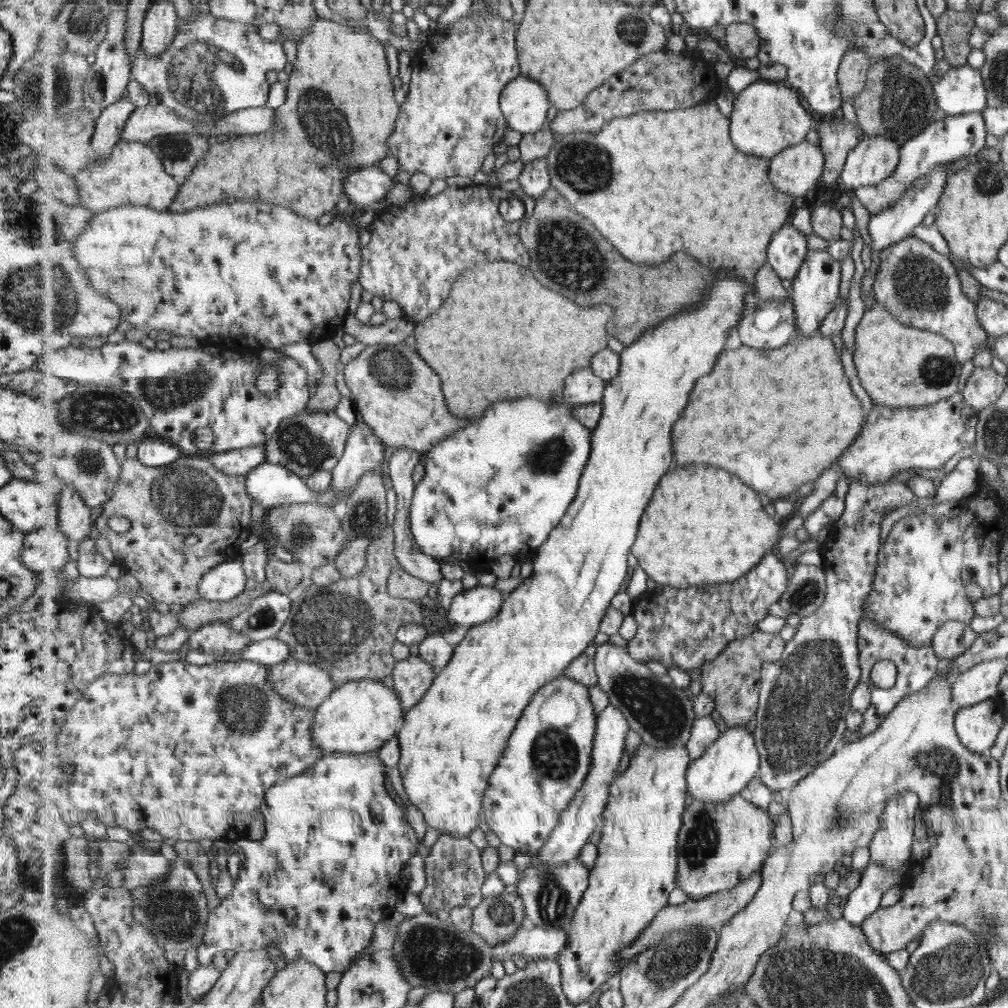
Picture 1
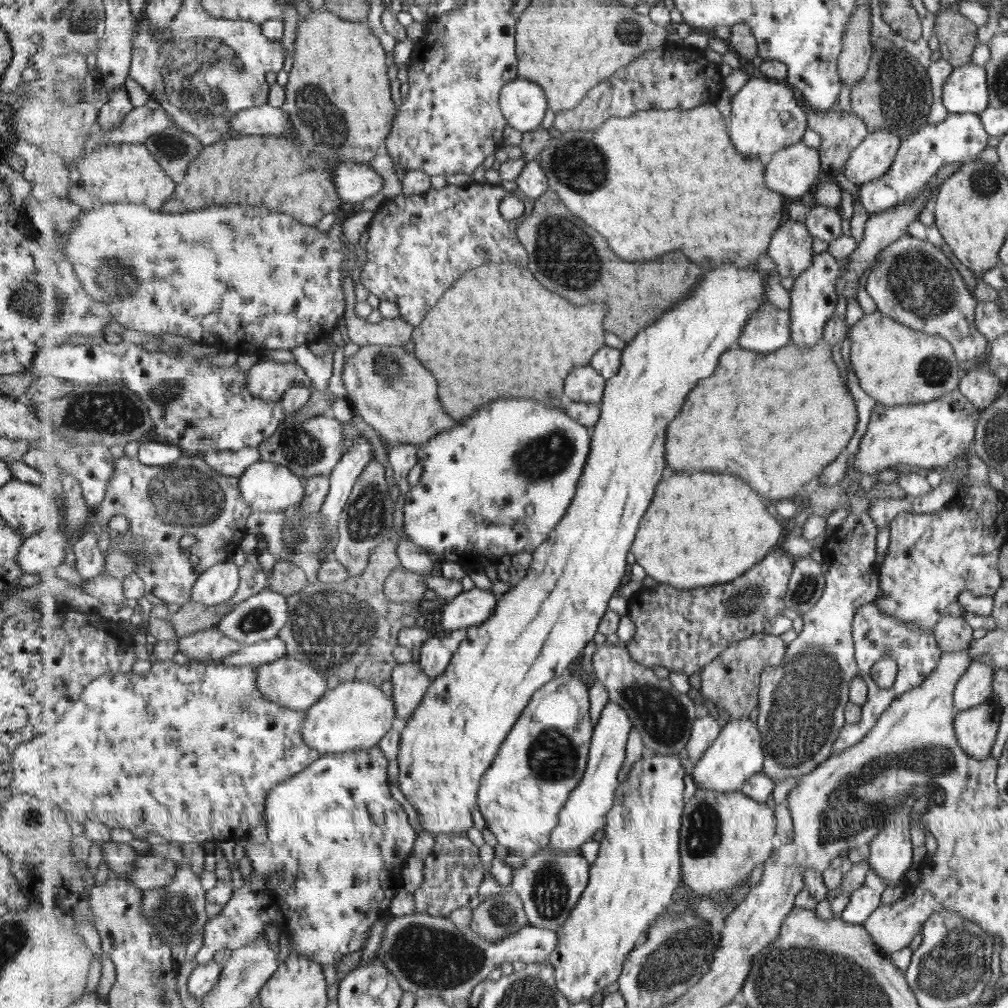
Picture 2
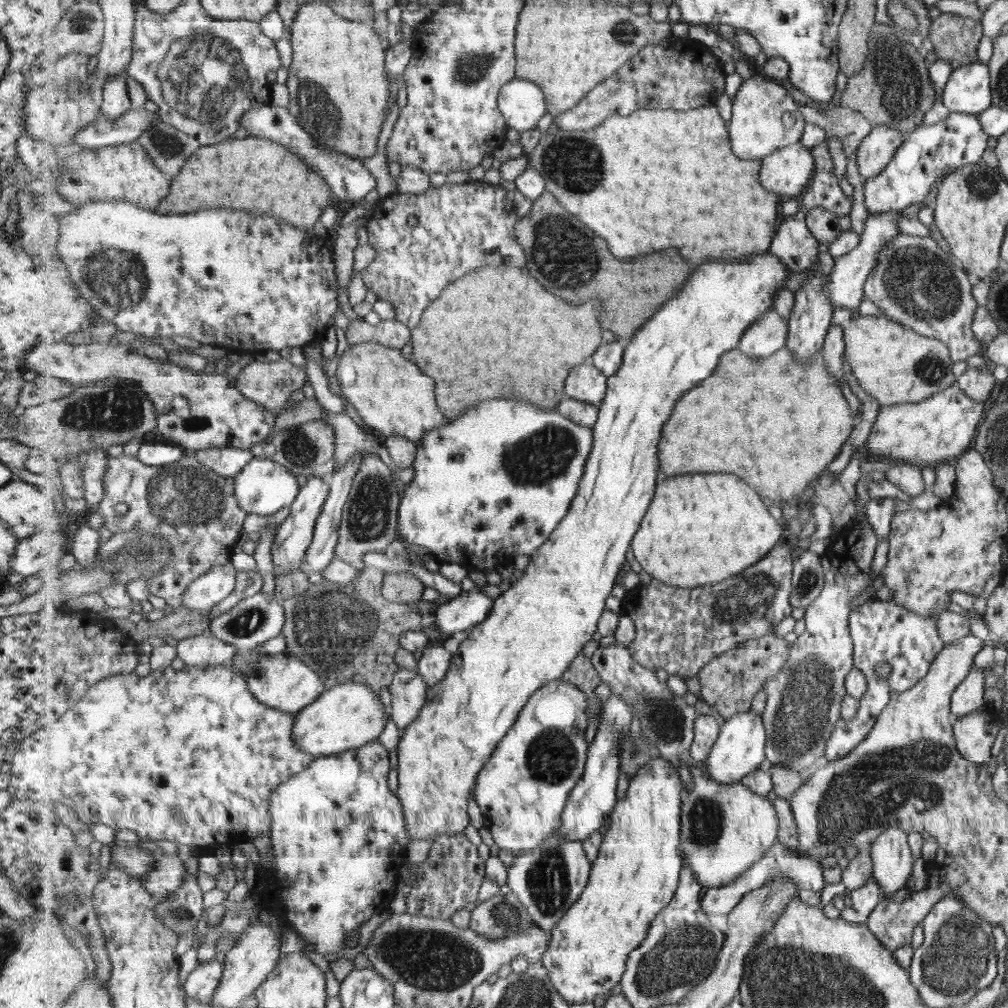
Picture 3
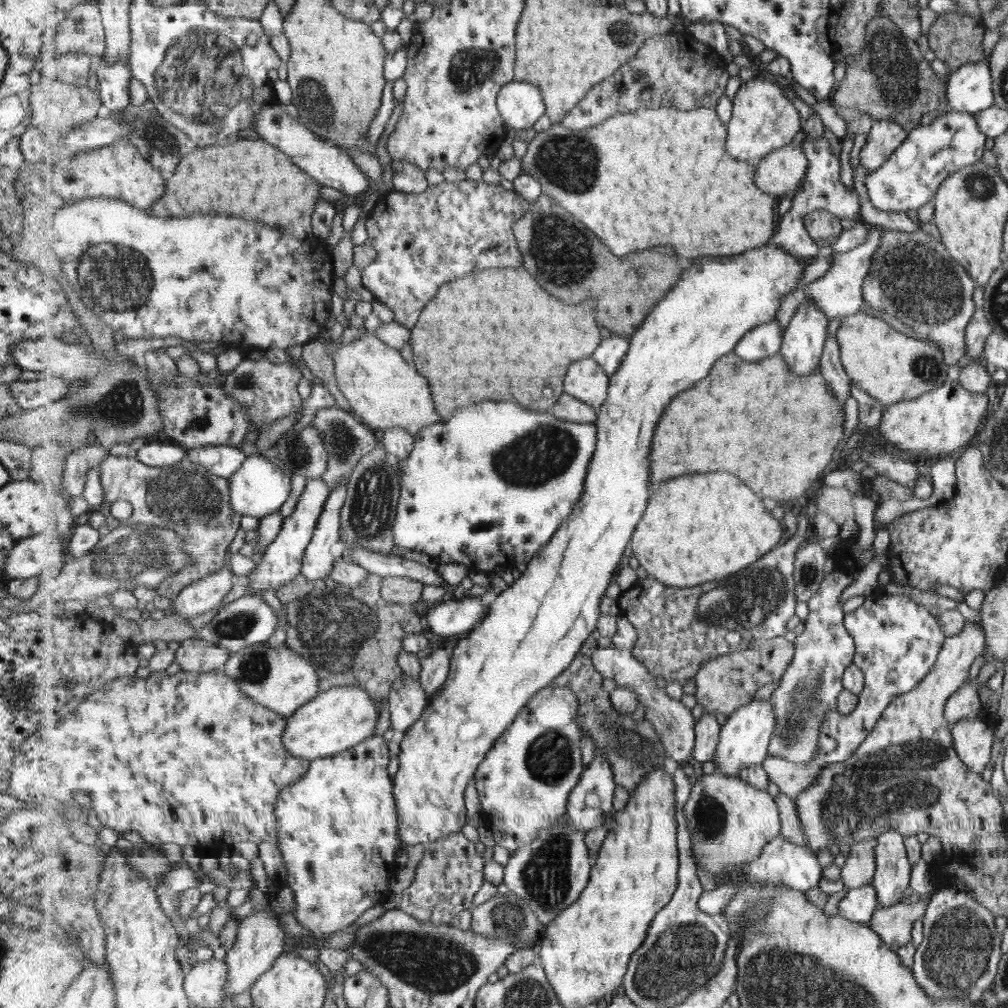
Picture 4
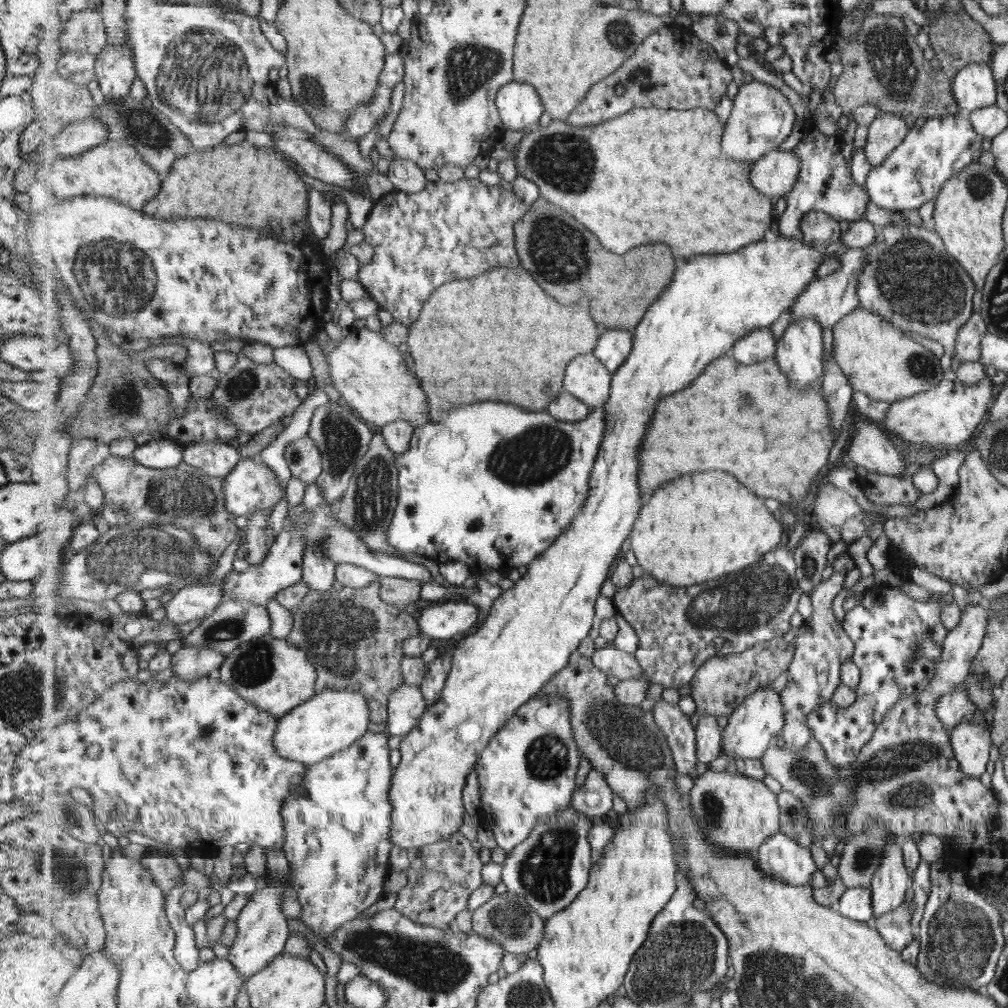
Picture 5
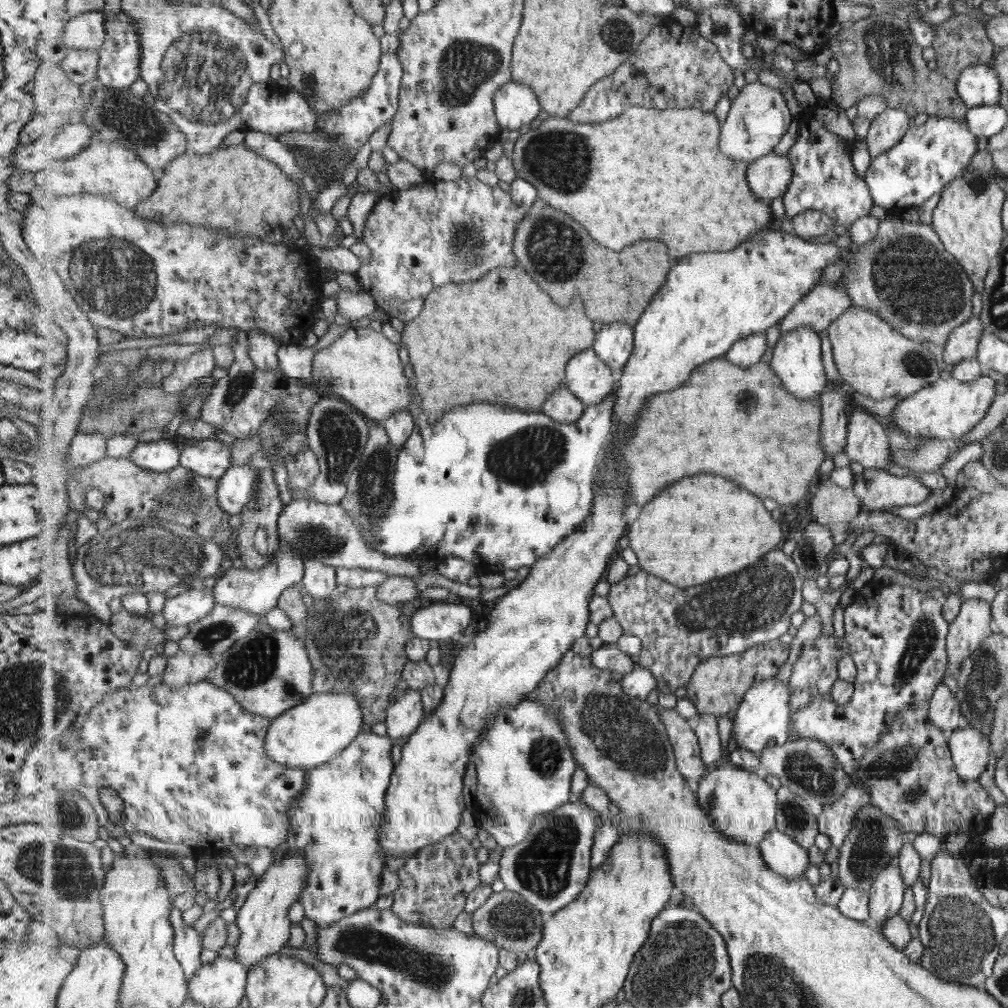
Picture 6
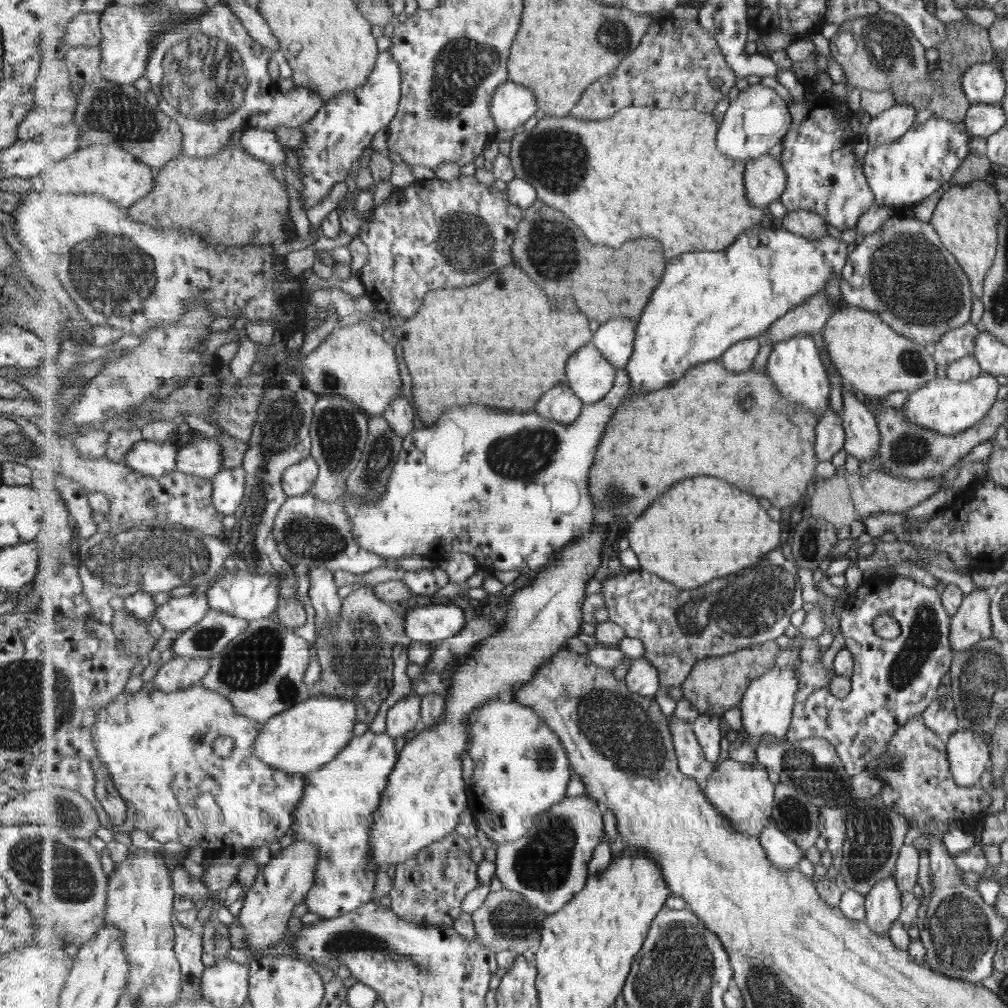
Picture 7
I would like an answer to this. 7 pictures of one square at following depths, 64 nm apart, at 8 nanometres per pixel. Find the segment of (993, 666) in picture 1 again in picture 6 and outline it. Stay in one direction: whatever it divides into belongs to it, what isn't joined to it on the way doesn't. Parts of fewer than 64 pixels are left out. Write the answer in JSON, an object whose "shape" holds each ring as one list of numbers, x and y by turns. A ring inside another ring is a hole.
{"shape":[[941,683,935,693,932,693,929,700,930,720,942,731,943,736,950,736,953,730,962,726,960,706,951,685]]}

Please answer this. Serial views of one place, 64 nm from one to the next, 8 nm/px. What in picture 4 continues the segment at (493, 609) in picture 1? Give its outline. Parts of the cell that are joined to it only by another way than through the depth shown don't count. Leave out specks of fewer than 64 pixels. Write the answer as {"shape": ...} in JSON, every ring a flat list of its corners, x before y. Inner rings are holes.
{"shape":[[458,597,452,601,441,602,429,610,425,616,429,629,436,636,468,635,479,626,489,610,481,597]]}

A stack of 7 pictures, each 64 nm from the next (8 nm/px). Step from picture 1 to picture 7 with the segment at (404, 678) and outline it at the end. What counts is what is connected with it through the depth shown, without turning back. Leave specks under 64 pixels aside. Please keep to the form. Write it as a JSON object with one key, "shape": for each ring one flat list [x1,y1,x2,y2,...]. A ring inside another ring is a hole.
{"shape":[[414,693,389,708,386,733,391,738,404,738,411,730,419,729,422,720,422,698,418,693]]}

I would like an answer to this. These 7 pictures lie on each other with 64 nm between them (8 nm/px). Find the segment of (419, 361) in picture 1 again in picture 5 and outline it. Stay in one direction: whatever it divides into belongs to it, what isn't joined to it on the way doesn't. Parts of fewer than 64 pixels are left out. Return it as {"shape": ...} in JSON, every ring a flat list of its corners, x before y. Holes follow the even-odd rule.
{"shape":[[364,328,358,331,352,329,339,345,326,354,334,388,341,394,343,401,353,407,355,412,375,429,383,429,390,422,403,419,412,422,414,428,417,428,419,418,423,416,426,416,428,422,431,422,427,396,421,390,419,378,415,378,415,374,411,374,411,370,407,368,402,352,403,348,387,342,381,331,373,332,373,330]]}

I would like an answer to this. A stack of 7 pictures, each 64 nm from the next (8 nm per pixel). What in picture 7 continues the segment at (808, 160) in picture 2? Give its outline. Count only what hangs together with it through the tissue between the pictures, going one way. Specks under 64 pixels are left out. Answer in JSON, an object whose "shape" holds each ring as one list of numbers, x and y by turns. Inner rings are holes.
{"shape":[[763,155,745,163,747,196,759,209,781,200,787,190,788,176,782,159]]}

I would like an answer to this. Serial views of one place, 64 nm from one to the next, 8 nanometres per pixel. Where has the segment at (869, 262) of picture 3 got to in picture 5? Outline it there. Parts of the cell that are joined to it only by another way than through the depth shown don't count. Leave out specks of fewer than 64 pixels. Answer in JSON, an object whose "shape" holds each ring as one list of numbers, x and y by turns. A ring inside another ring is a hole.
{"shape":[[866,248,847,249,839,252,841,267,833,274,820,276,815,279,800,295,792,309,791,323,800,318,817,318,823,328,833,328,844,316,851,314,860,307,858,297,858,278,861,271,865,270,865,258,867,258]]}

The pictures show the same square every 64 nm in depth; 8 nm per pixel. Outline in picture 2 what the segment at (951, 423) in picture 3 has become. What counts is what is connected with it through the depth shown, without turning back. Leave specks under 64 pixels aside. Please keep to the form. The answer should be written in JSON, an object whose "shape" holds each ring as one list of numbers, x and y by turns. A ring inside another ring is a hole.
{"shape":[[957,388,921,405,887,406,876,403,871,410,870,422,866,433,861,438,858,452,854,457,851,457,849,467,859,472,861,476,871,475,873,478,878,472,889,470,897,464,905,464,908,467,916,466,927,470,937,467,951,467,954,461,962,456,963,450,971,446,977,416,979,416,977,407]]}

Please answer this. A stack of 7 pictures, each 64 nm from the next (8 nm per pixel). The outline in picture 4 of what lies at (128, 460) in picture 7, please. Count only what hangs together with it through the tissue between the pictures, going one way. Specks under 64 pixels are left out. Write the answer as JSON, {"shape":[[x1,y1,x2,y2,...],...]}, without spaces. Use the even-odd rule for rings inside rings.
{"shape":[[147,442,134,455,149,466,167,467,183,461,187,449,179,444]]}

